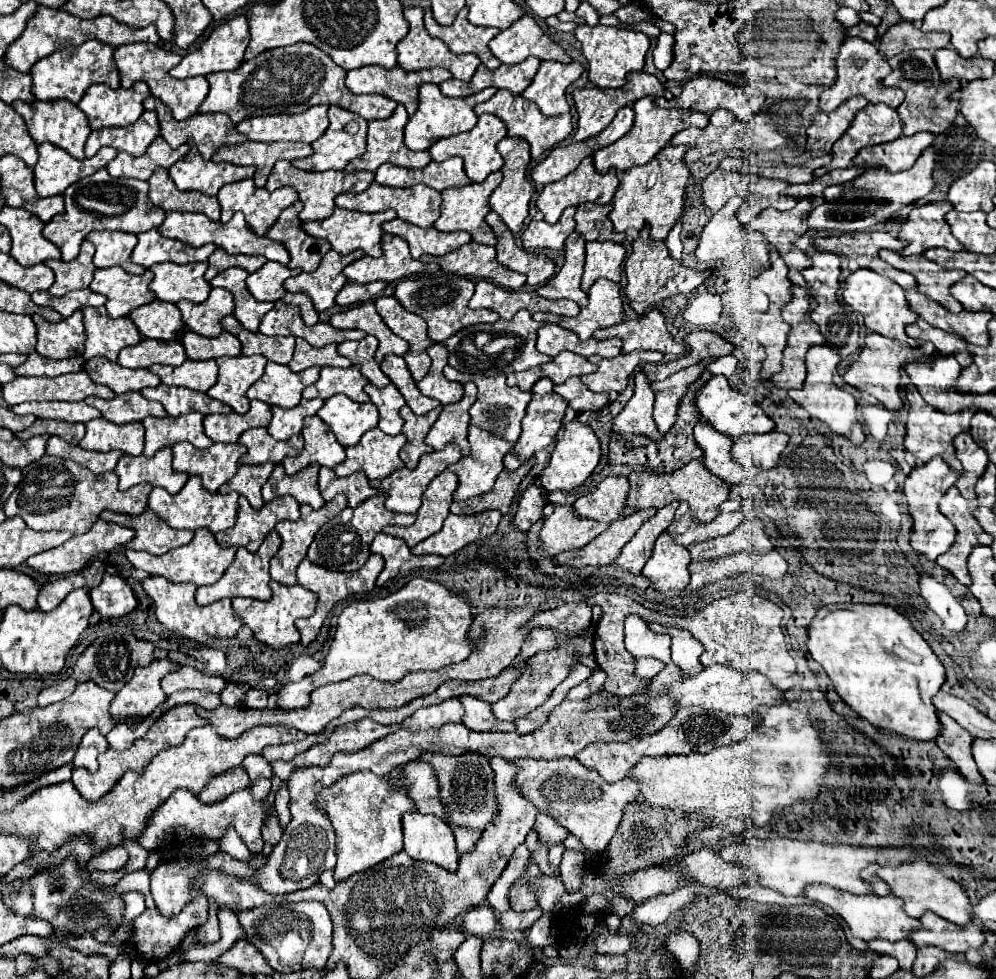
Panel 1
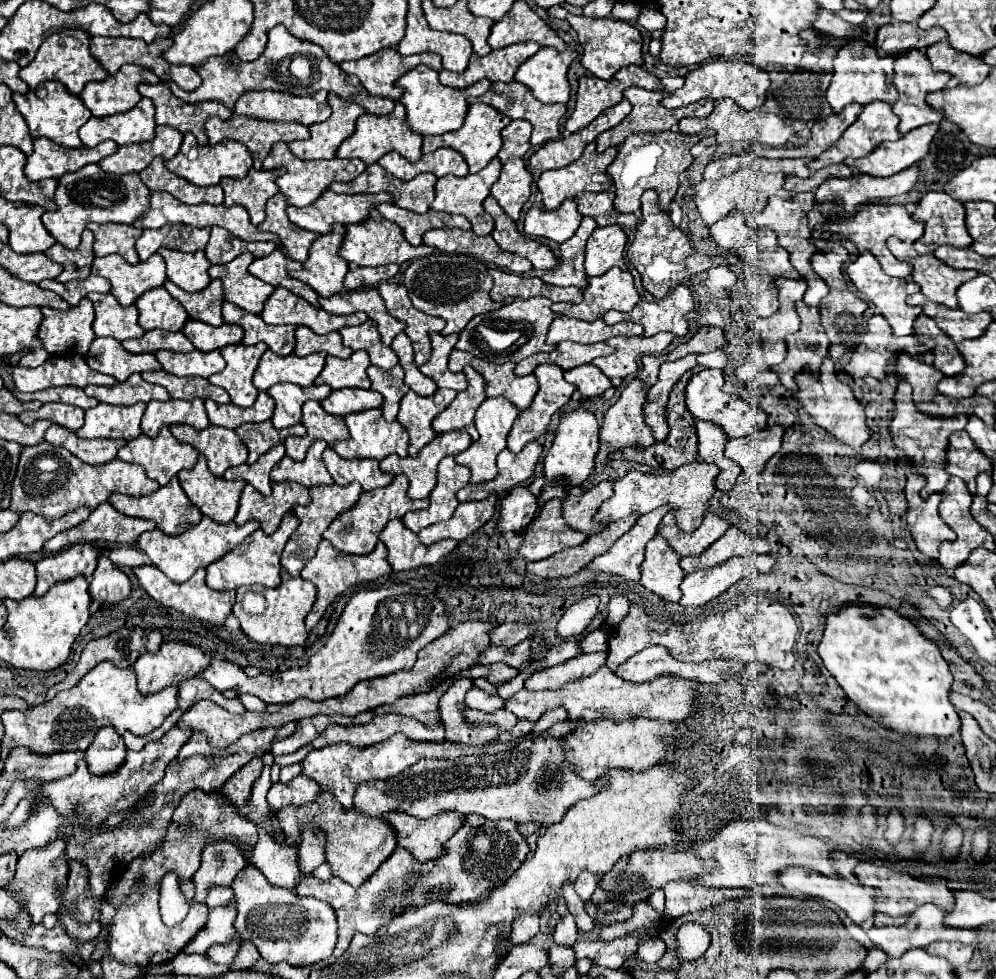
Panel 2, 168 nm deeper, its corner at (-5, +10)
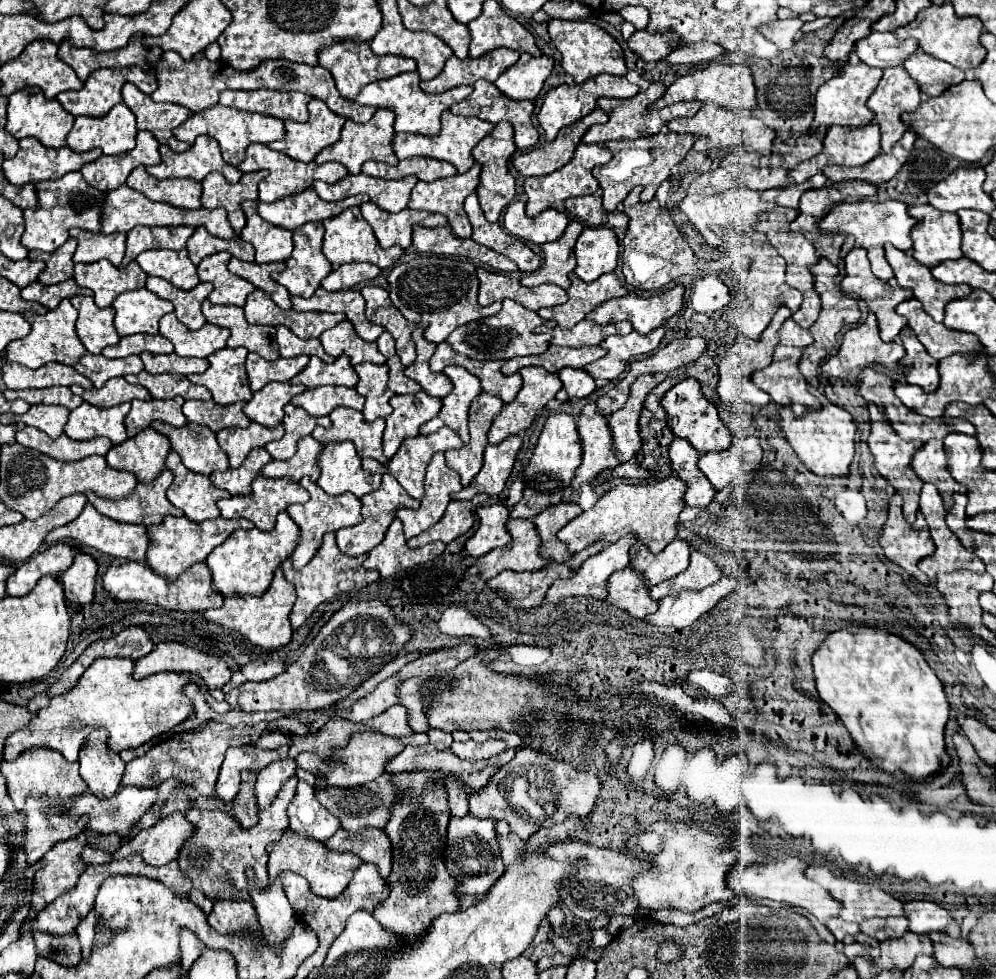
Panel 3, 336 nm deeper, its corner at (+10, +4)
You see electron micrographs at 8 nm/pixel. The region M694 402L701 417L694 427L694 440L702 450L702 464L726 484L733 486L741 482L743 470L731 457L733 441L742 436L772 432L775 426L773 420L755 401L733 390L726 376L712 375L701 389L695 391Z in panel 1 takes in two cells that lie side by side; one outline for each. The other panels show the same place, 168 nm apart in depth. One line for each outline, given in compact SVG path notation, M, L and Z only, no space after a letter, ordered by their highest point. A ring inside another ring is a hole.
M712 375L701 389L695 391L694 402L700 417L715 431L721 432L722 435L733 441L742 436L772 432L775 426L773 420L760 405L729 386L726 376Z
M701 418L694 427L694 440L702 450L702 464L715 476L731 486L743 480L743 470L731 457L733 439L715 431Z

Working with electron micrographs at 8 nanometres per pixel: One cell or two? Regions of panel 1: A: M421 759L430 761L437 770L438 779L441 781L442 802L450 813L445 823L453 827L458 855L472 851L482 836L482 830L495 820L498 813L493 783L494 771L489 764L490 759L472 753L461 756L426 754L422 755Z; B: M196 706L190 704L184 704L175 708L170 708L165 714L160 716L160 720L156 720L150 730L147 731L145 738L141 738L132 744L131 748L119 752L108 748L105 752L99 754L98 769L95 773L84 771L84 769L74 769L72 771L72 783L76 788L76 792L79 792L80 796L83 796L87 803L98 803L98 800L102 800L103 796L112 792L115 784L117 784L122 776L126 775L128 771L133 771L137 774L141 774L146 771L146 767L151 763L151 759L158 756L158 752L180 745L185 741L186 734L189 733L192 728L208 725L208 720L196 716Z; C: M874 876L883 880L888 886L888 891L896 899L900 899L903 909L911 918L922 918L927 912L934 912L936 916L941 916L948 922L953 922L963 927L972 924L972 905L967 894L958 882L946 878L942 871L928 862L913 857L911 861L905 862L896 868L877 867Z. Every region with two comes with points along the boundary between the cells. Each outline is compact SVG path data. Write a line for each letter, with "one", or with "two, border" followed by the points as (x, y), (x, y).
A: two, border (453, 828), (465, 826), (481, 831)
B: one
C: one

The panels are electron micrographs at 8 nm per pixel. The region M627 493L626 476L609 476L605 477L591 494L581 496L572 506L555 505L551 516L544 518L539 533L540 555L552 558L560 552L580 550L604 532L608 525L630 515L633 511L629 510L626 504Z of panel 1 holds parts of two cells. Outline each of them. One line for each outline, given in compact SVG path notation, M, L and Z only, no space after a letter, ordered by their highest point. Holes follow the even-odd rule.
M609 476L587 496L581 496L572 505L579 519L597 520L610 525L630 515L626 504L628 480L626 476Z
M555 505L551 516L544 518L539 533L540 555L552 558L560 552L580 550L608 527L597 520L579 519L571 505Z

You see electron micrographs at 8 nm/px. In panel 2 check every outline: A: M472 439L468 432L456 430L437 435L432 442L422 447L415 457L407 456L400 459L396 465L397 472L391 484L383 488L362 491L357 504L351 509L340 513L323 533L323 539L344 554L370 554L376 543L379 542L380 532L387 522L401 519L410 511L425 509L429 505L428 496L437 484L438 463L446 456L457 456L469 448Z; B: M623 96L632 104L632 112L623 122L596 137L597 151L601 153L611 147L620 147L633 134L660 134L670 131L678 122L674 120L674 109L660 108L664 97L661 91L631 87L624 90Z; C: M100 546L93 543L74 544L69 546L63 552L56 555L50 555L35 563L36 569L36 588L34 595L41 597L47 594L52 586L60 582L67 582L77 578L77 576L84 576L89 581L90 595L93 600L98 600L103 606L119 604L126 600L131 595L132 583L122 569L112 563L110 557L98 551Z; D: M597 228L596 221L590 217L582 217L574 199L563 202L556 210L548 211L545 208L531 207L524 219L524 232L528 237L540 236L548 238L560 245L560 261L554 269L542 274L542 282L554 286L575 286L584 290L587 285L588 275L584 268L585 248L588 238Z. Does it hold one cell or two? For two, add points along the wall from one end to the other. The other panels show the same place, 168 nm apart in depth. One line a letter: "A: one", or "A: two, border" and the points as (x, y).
A: two, border (397, 472), (402, 473), (407, 478), (406, 493), (410, 497), (414, 499), (427, 498)
B: one
C: two, border (103, 553), (97, 559), (90, 581)
D: two, border (582, 217), (573, 234), (559, 244)

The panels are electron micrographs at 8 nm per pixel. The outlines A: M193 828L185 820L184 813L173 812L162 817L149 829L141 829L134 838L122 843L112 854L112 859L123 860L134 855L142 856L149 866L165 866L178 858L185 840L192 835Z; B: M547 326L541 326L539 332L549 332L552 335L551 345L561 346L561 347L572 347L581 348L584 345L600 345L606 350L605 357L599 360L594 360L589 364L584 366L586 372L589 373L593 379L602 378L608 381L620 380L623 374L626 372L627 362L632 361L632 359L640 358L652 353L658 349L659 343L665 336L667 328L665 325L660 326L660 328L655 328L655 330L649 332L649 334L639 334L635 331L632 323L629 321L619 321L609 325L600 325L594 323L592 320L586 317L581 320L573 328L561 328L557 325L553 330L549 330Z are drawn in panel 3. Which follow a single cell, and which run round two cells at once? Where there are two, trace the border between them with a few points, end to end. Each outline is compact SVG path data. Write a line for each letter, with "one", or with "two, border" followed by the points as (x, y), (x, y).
A: one
B: two, border (633, 329), (626, 334), (612, 333), (600, 344)

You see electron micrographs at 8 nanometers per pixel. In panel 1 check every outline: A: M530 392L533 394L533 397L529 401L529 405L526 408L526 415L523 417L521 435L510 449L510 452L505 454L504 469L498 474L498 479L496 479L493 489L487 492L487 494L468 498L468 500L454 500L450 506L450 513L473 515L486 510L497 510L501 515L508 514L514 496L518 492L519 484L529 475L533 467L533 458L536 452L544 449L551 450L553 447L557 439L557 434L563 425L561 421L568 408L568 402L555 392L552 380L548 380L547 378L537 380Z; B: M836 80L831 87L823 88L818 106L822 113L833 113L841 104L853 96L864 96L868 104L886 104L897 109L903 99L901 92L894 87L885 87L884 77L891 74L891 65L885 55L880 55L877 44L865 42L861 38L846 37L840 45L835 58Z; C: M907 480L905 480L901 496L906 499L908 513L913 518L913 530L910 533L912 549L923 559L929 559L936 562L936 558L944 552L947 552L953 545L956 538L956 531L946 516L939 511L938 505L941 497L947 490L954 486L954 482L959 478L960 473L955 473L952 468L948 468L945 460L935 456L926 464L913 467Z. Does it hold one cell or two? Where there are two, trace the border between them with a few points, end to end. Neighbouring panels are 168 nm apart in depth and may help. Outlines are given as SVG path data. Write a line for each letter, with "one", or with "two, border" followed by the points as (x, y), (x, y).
A: two, border (532, 460), (525, 461), (510, 471), (504, 469)
B: one
C: one

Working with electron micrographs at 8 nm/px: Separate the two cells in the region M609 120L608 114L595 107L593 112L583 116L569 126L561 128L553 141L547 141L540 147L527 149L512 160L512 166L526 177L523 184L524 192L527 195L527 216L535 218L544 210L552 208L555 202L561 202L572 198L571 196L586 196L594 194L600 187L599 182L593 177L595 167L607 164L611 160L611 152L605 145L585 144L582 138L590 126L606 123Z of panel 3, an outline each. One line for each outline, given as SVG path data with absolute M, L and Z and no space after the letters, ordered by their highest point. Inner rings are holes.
M595 107L593 112L583 116L569 126L561 128L553 141L540 147L527 149L512 160L512 166L525 177L539 177L560 170L573 158L575 150L590 126L606 123L608 114Z
M579 143L575 155L563 168L555 170L551 174L539 177L526 177L523 184L524 192L527 195L527 216L535 218L544 210L552 208L555 202L561 202L572 198L571 196L586 196L585 194L594 194L600 187L599 182L593 177L595 167L607 164L611 160L611 152L605 145Z

